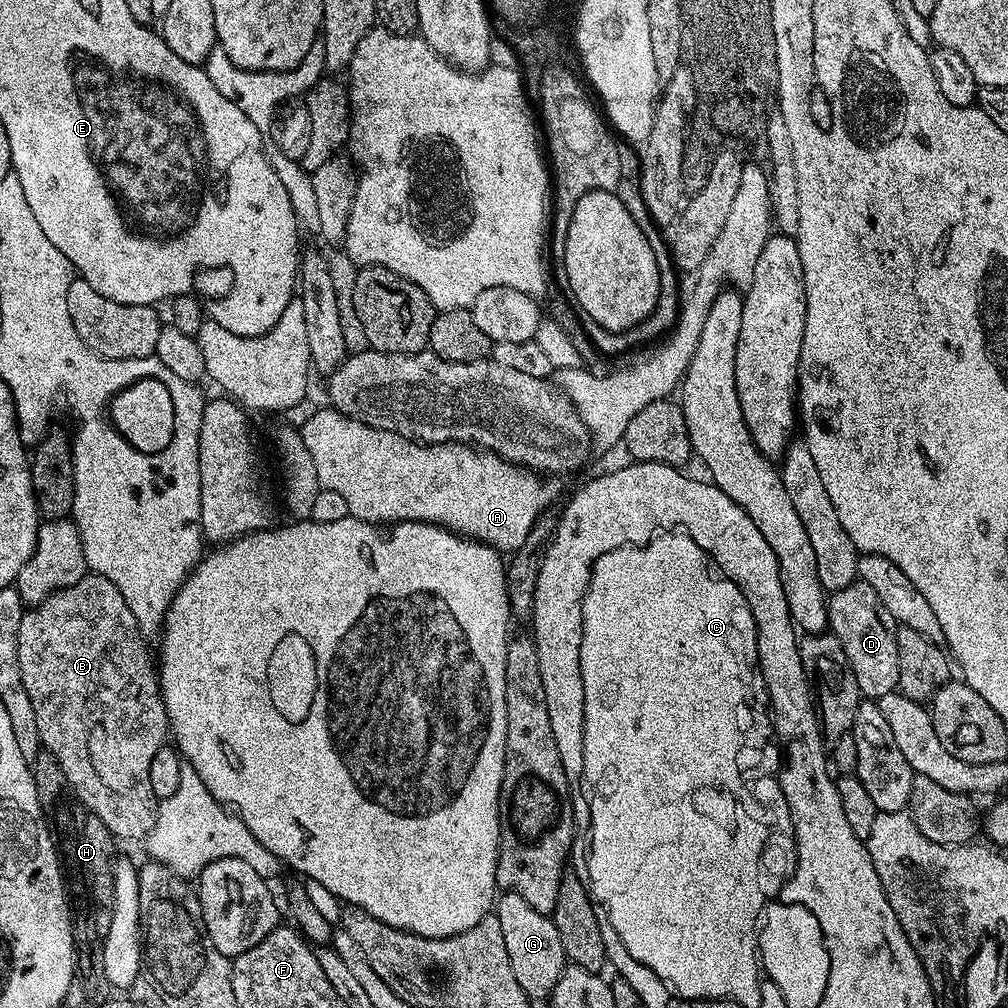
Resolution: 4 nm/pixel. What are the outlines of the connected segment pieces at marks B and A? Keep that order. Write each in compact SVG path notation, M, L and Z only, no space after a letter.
M85 574L78 582L74 582L74 586L66 586L50 594L50 598L46 598L41 604L29 607L21 615L20 625L16 631L16 661L22 686L26 686L26 694L30 694L30 703L34 705L41 745L50 750L52 760L62 770L62 774L66 774L66 782L72 788L73 794L108 827L117 841L143 841L150 834L156 821L158 807L154 789L150 786L150 761L153 760L154 754L158 754L160 748L165 747L170 736L166 706L160 693L158 668L154 663L153 653L152 656L148 653L148 644L149 641L140 632L140 624L134 618L126 598L122 598L118 586L114 586L110 578L95 574Z
M331 406L317 407L314 418L300 429L301 438L314 458L314 470L321 488L342 494L348 515L373 526L418 522L437 524L457 536L488 544L501 554L516 552L530 534L538 514L553 507L559 479L541 478L533 469L521 468L498 454L466 444L422 444L396 432L371 428L353 416L343 416Z

